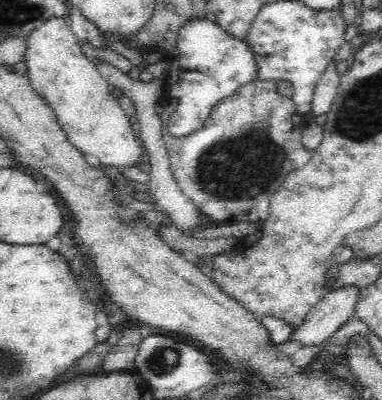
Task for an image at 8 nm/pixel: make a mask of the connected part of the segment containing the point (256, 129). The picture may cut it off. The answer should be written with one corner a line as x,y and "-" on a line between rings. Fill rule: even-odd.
259,78
239,87
231,97
223,99
214,107
204,127
180,138
171,135
166,129
169,113
169,109
164,109
159,116
164,126
162,138
173,179
197,211
209,218
211,224
265,221
270,214
270,197
285,181
287,174
303,167
313,157
314,150
301,142
303,130
306,129
305,119
299,116
292,98
279,94
273,80

